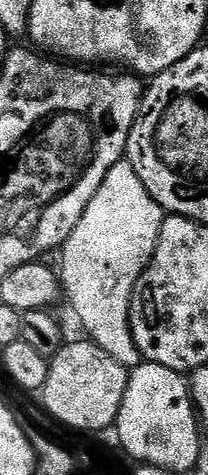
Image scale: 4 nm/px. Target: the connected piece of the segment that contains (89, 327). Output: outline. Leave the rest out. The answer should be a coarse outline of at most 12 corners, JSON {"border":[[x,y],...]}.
{"border":[[126,158],[57,264],[84,333],[141,363],[131,295],[163,207]]}

